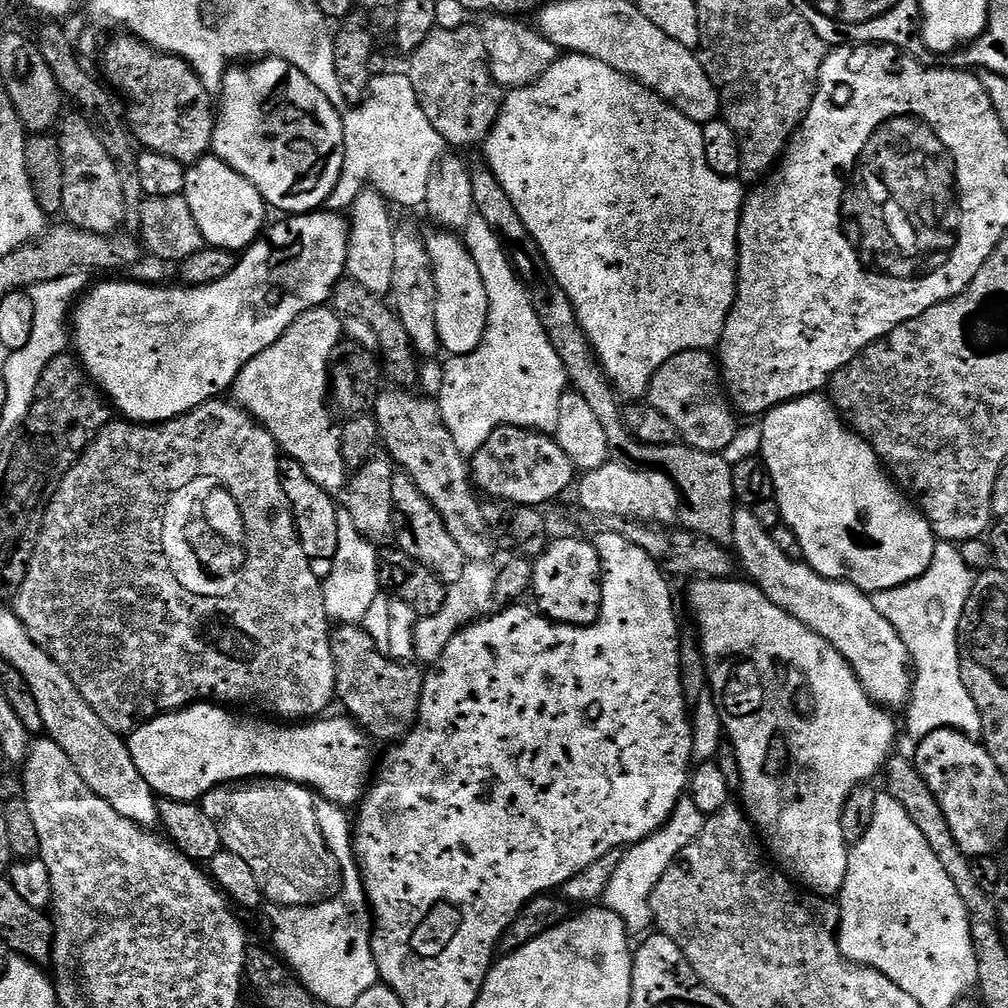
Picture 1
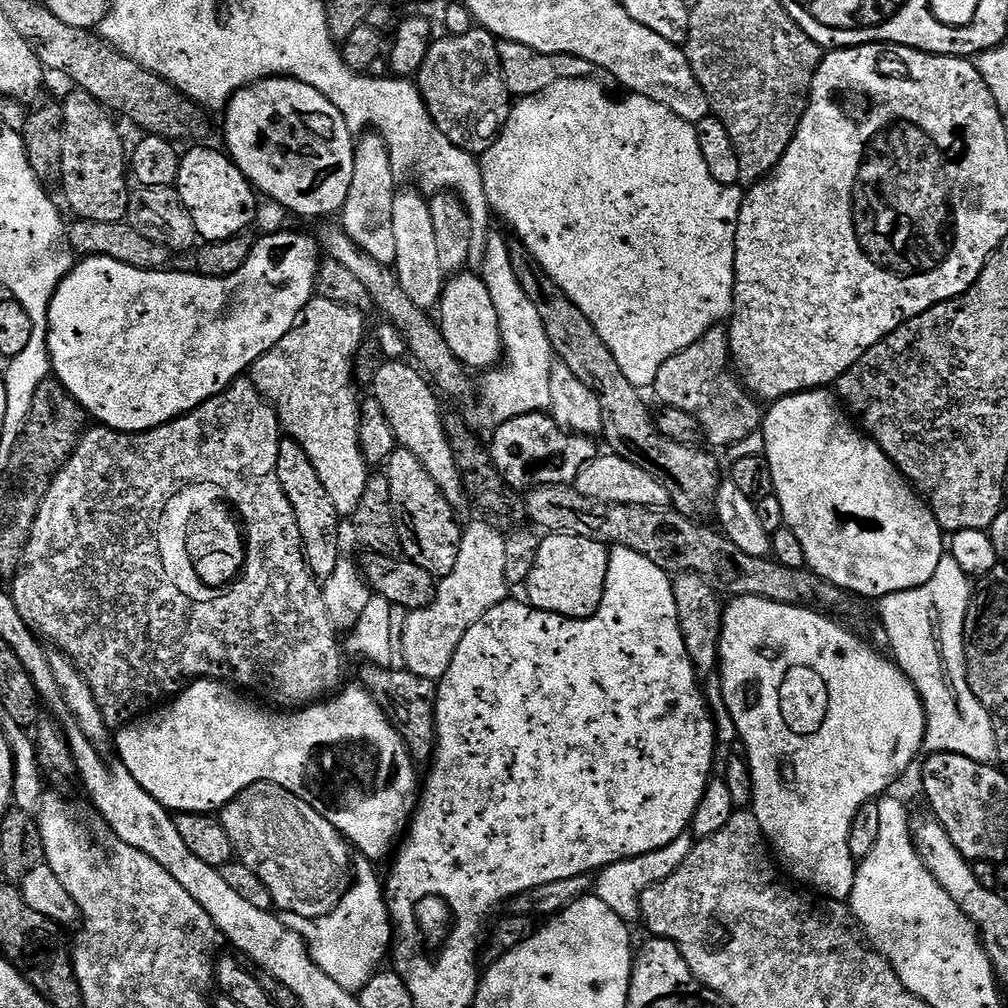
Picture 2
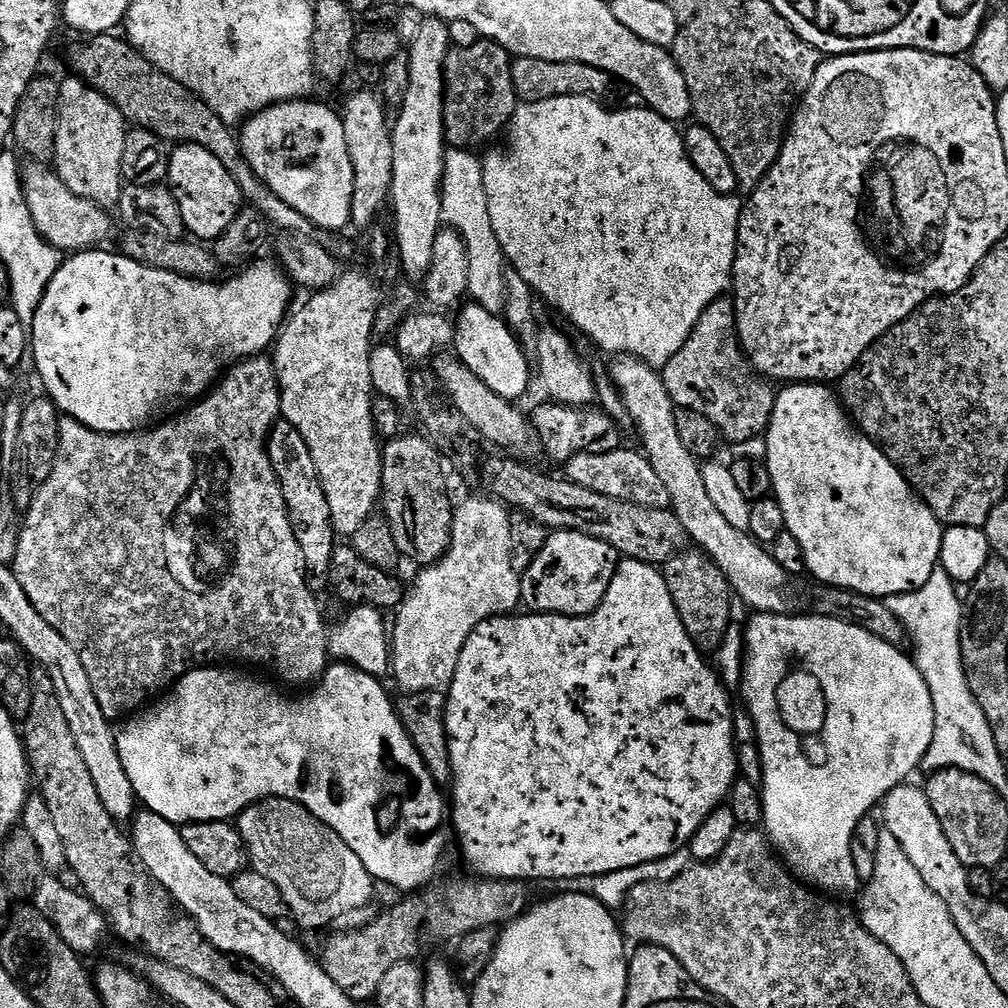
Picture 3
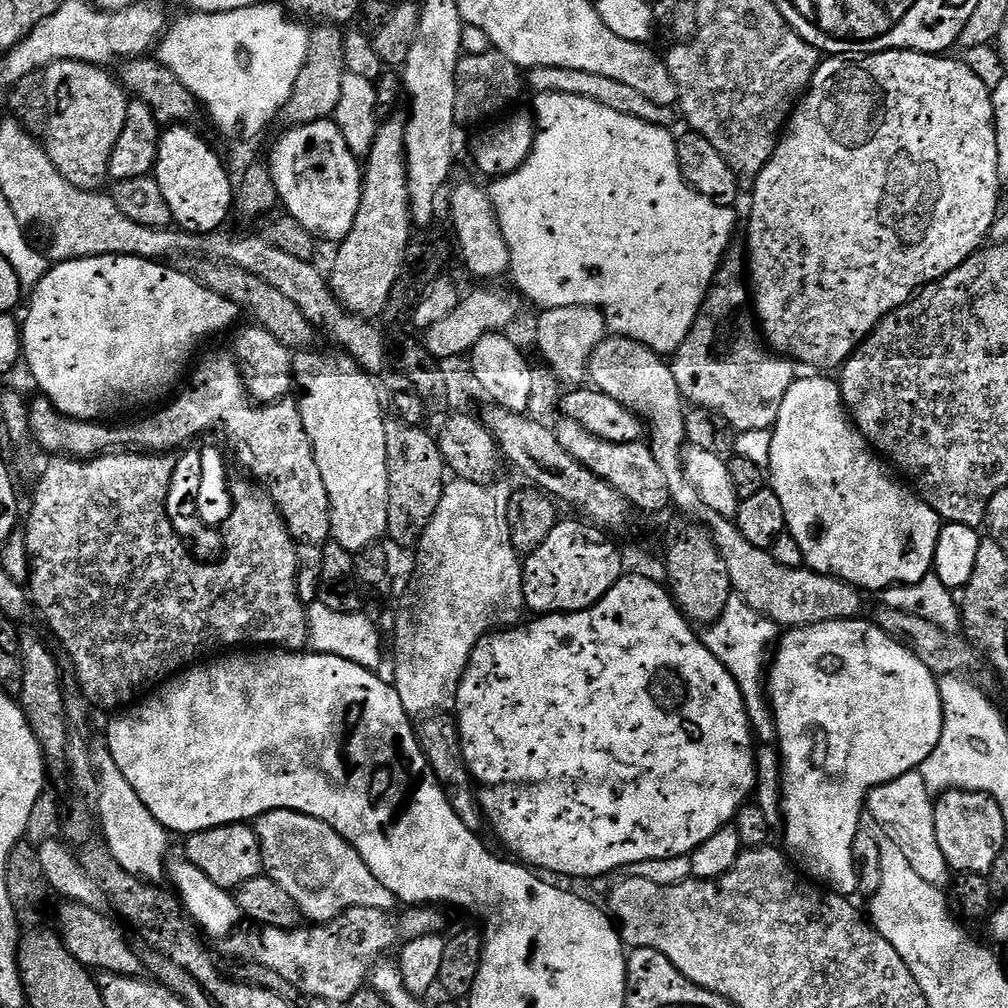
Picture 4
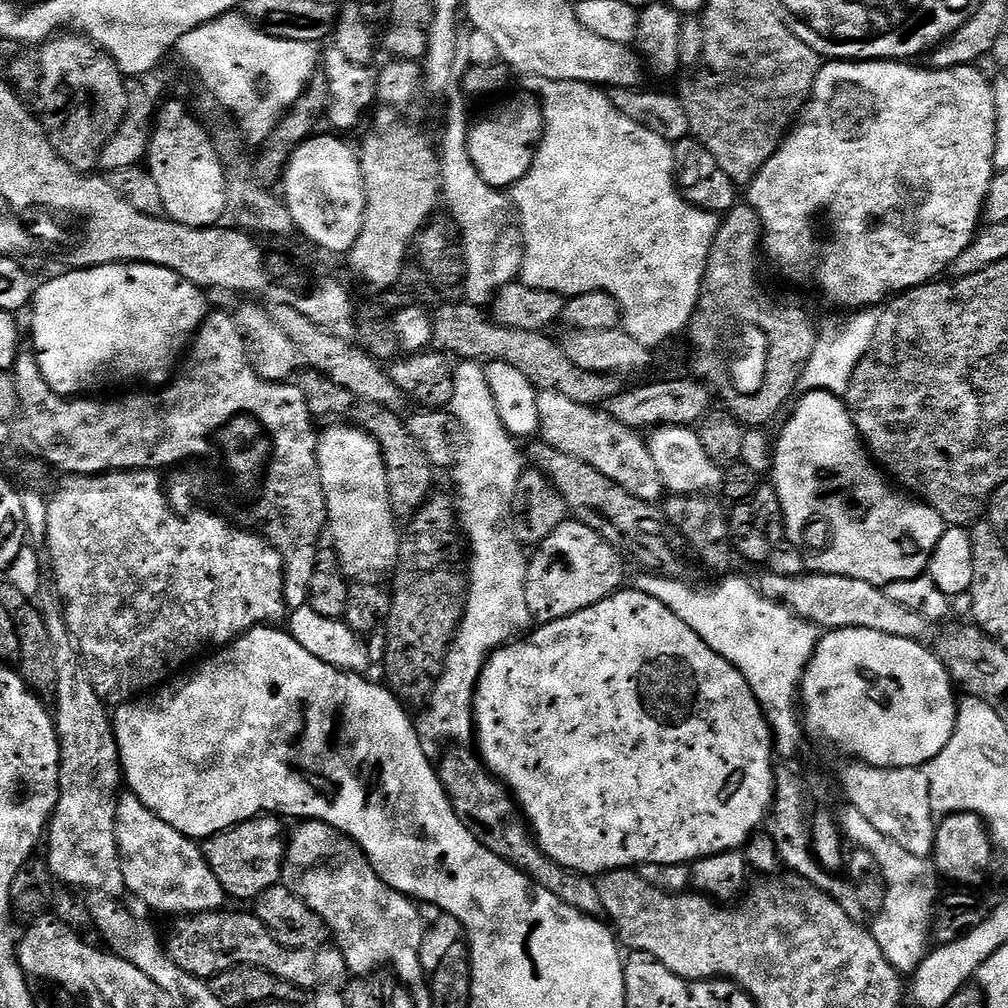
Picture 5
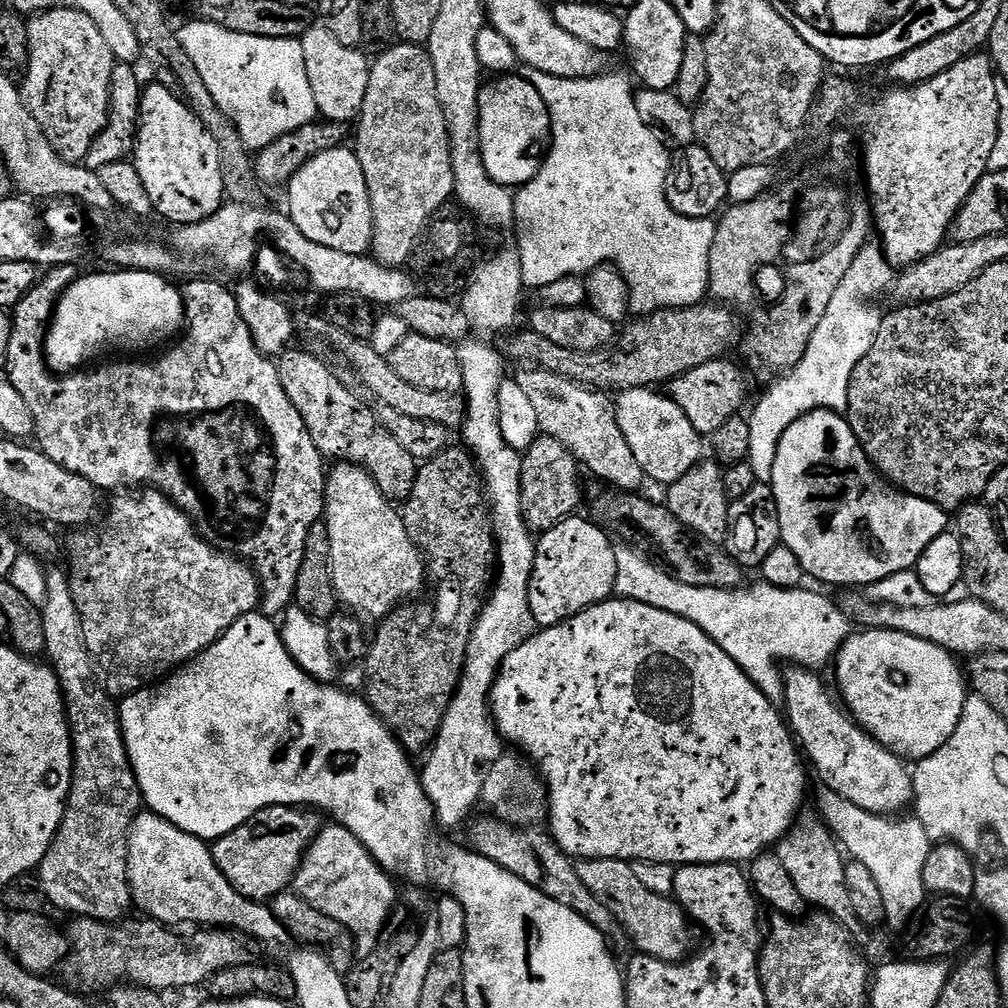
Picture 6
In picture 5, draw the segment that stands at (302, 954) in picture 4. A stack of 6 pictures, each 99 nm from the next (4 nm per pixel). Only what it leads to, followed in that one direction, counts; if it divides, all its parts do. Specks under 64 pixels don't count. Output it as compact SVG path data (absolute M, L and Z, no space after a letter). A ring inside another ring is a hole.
M228 911L181 915L168 936L166 932L169 958L178 962L182 970L206 981L210 981L217 973L234 970L235 967L258 967L294 987L319 990L325 986L339 985L349 975L350 969L344 963L344 953L339 947L287 948L278 942L278 938L274 938L272 931L251 911Z

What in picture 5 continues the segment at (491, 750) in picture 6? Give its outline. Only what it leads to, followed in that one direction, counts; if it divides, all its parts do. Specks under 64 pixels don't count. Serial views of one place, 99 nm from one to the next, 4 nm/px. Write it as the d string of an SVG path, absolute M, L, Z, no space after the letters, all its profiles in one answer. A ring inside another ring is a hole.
M460 360L455 365L453 376L454 394L450 411L456 418L459 431L466 443L458 456L458 463L451 469L450 475L456 483L455 499L458 501L458 524L462 529L470 559L466 564L468 574L468 591L464 598L464 617L456 627L456 636L451 646L444 653L444 666L440 676L432 686L420 717L415 717L416 733L420 739L422 750L430 758L441 755L440 744L453 740L456 744L471 745L474 740L474 698L476 687L480 681L482 670L489 656L497 648L515 641L521 634L529 631L528 624L533 623L530 606L526 606L526 574L528 573L529 557L525 545L516 537L512 528L512 503L518 486L518 478L526 467L522 448L502 426L502 418L498 418L498 406L494 406L494 394L490 394L490 382L486 382L485 365L474 360Z

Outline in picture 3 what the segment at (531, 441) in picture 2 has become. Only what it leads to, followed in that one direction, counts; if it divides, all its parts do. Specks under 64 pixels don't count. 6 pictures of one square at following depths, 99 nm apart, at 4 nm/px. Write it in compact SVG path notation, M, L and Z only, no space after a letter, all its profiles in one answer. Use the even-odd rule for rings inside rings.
M547 403L538 405L530 412L530 423L534 429L535 439L544 447L545 454L554 463L564 466L572 457L583 452L602 454L616 452L622 447L621 425L600 411L599 407L571 408L568 404Z

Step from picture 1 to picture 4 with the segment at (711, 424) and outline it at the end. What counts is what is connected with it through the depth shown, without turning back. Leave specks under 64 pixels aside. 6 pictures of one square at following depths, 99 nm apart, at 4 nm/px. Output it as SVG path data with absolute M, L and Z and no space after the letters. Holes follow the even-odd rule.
M736 242L729 247L728 255L718 266L710 290L698 310L694 326L690 334L686 334L686 342L682 342L670 360L674 382L678 382L678 390L684 395L685 401L697 408L714 410L714 414L726 418L726 422L730 422L737 433L771 429L778 418L778 410L782 410L782 398L786 398L786 390L790 390L792 383L798 379L797 365L787 356L773 354L762 343L762 333L750 307L745 252L743 243Z

